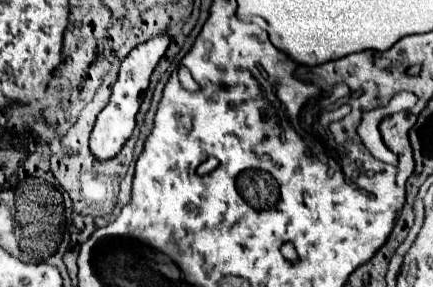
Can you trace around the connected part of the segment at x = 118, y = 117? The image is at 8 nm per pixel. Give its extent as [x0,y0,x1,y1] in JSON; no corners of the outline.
[89,35,169,161]

